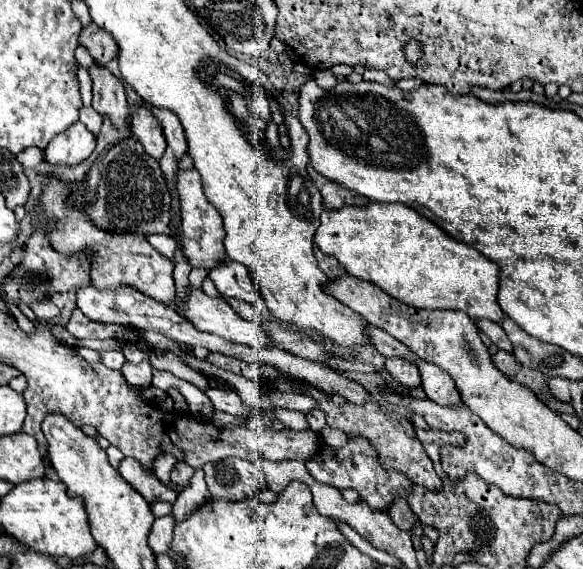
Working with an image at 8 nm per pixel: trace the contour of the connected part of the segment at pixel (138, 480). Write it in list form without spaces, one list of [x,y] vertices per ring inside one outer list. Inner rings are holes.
[[[125,458],[119,466],[119,474],[149,502],[175,502],[177,500],[177,492],[171,486],[165,486],[151,470],[145,470],[139,460],[135,458]]]

